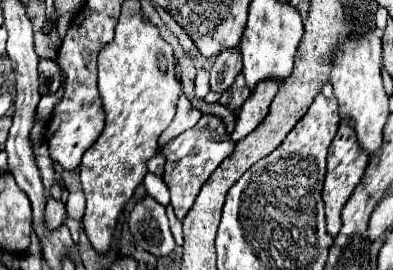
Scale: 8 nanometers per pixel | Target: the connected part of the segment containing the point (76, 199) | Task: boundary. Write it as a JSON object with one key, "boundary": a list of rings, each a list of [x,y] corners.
{"boundary":[[[72,191],[72,193],[68,195],[66,201],[66,211],[68,216],[77,221],[81,221],[84,215],[84,207],[86,207],[84,193],[82,193],[82,191]]]}

